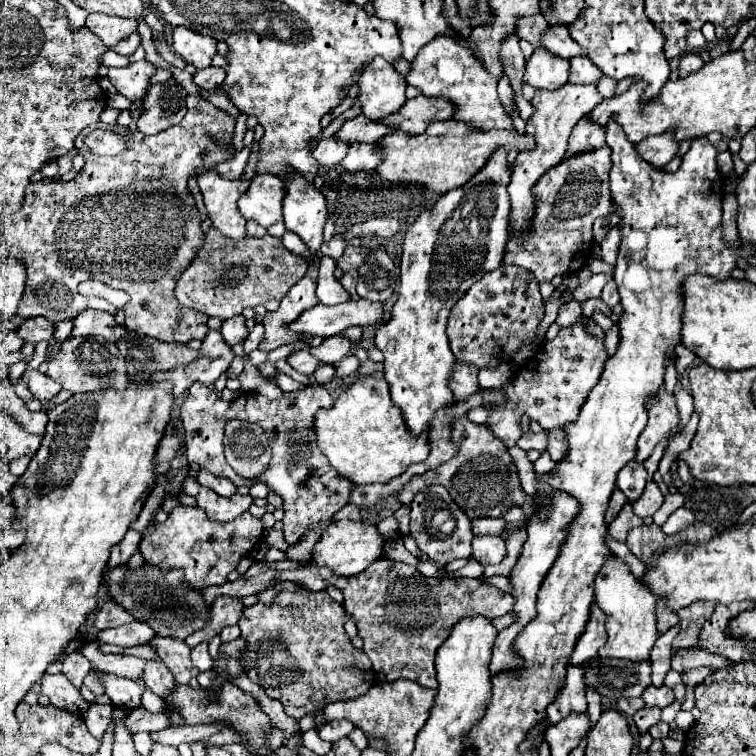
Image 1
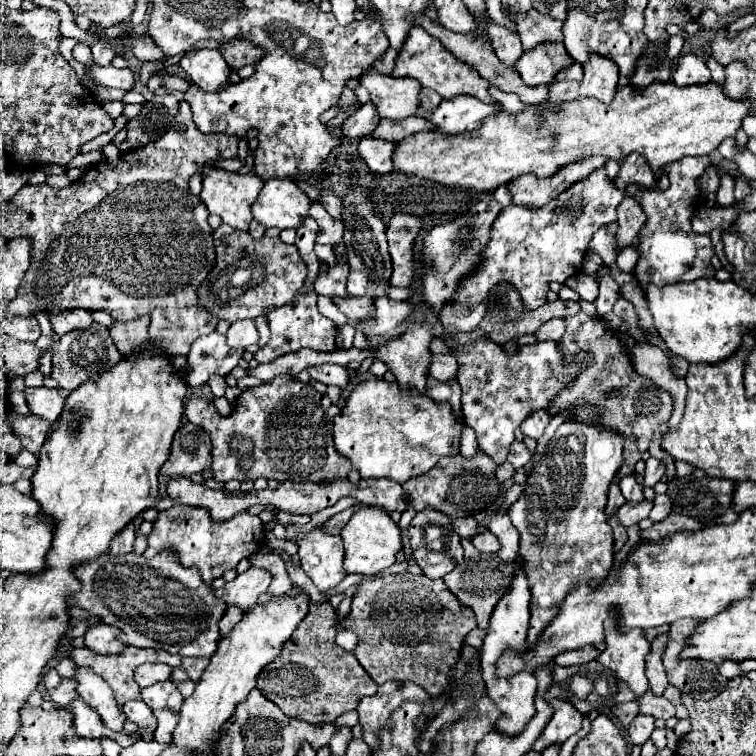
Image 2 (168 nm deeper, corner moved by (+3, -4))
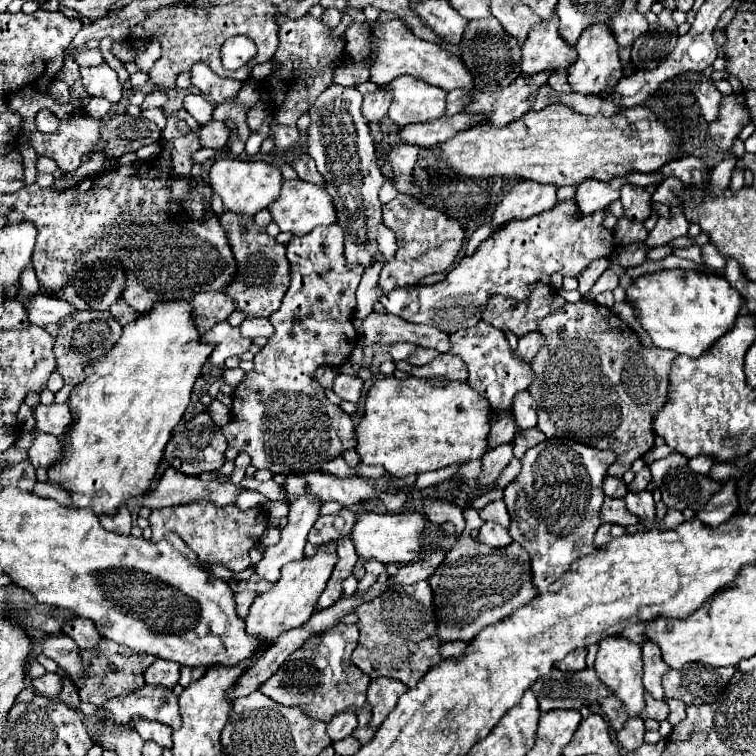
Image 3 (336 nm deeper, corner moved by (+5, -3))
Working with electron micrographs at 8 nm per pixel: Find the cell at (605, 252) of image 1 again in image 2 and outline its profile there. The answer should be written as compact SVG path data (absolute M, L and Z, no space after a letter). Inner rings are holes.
M625 194L623 202L619 204L617 208L617 224L619 224L619 230L617 230L617 246L619 248L627 248L631 244L631 240L639 234L639 230L643 228L643 222L647 220L647 216L643 214L643 208L639 206L639 202Z

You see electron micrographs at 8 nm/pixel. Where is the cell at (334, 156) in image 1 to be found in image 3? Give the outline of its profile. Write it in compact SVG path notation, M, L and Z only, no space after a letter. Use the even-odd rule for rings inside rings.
M379 89L377 93L363 95L361 113L363 113L363 117L365 117L367 123L375 123L375 121L381 121L387 115L389 105L391 105L389 93L385 93L383 89Z

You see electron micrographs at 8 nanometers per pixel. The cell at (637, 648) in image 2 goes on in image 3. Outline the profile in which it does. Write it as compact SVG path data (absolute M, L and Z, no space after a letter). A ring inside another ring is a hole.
M607 637L599 643L595 671L599 679L613 691L617 699L627 705L629 717L639 715L645 709L645 687L643 687L643 661L641 661L641 647L627 637Z

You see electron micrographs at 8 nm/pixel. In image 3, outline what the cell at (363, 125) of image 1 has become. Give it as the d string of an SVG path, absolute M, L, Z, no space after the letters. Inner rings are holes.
M457 113L453 117L439 117L437 121L425 121L425 123L415 123L415 125L405 125L399 129L399 137L405 143L419 145L419 147L433 147L441 141L447 141L461 129L469 129L483 121L485 117L481 115L467 115L467 113Z

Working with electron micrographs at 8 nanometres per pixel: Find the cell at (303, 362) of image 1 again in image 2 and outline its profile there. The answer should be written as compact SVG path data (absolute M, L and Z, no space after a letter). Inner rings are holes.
M321 364L321 366L311 366L309 368L311 376L323 384L333 384L333 386L339 386L341 390L347 388L349 384L349 372L347 368L343 366L337 366L337 364Z

